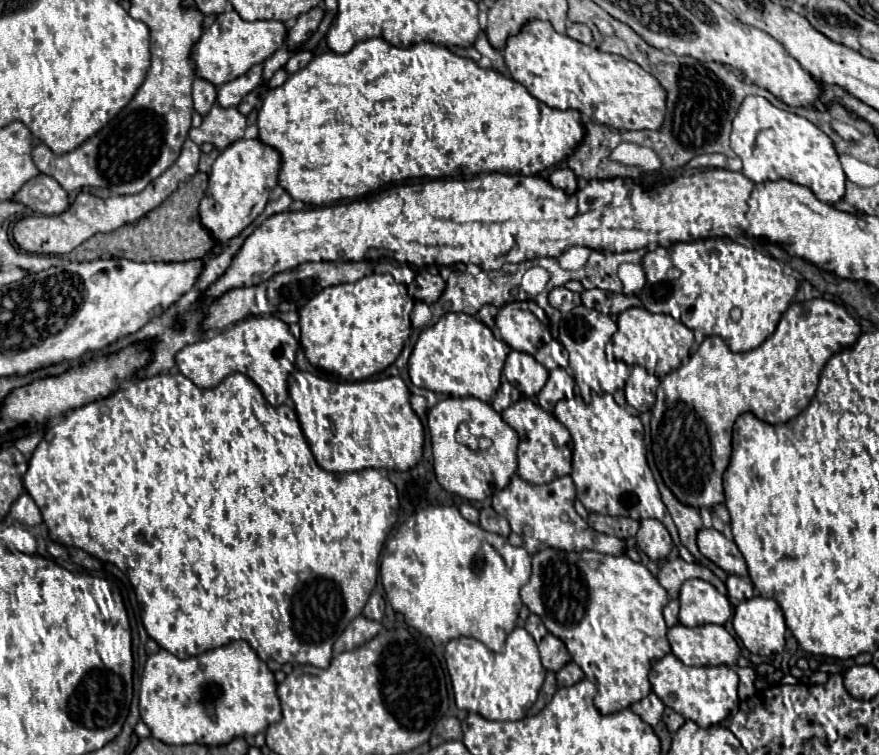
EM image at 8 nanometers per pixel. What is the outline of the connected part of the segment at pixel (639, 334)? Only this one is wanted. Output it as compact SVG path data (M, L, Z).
M630 307L618 315L618 331L612 337L614 357L626 365L640 365L649 373L662 379L670 371L678 369L690 355L694 344L694 332L682 321L670 315L654 315L644 307Z

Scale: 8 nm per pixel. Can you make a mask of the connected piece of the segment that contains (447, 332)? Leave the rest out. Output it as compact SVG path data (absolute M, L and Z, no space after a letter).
M446 313L436 325L420 333L408 361L408 371L416 387L452 397L476 397L490 401L500 387L502 367L508 353L510 347L496 339L492 331L472 315Z

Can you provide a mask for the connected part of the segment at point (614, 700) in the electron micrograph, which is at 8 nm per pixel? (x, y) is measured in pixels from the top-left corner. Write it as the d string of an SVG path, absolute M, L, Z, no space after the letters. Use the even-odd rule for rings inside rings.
M548 547L532 555L532 575L530 581L522 587L520 597L522 603L544 621L546 629L566 643L572 659L580 665L586 679L598 687L594 705L602 715L622 711L634 701L650 695L650 667L654 661L670 653L666 639L668 627L662 615L662 609L668 603L668 593L642 563L634 563L626 555L612 557L596 551L574 553Z

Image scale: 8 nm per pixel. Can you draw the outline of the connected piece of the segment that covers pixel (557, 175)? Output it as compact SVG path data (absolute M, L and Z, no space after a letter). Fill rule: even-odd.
M562 167L562 169L552 171L552 173L550 173L550 177L548 177L548 181L550 181L554 187L562 187L562 189L564 189L564 191L568 191L568 193L574 193L574 191L576 191L576 187L578 187L574 171L572 171L572 169L568 169L568 167Z

